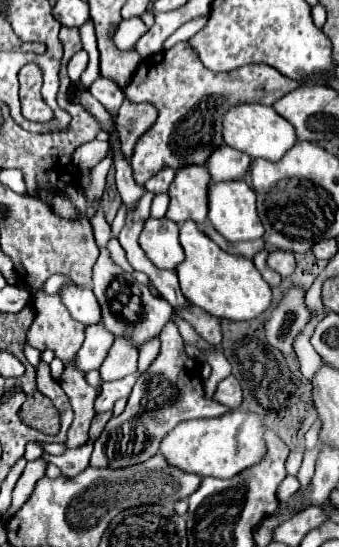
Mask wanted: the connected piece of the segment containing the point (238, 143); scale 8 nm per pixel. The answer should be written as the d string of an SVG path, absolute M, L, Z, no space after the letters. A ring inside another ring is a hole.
M241 104L239 108L231 108L231 112L223 116L223 130L225 144L231 148L237 148L251 158L265 158L271 162L277 162L297 142L295 128L283 116L273 112L273 108L261 104Z

